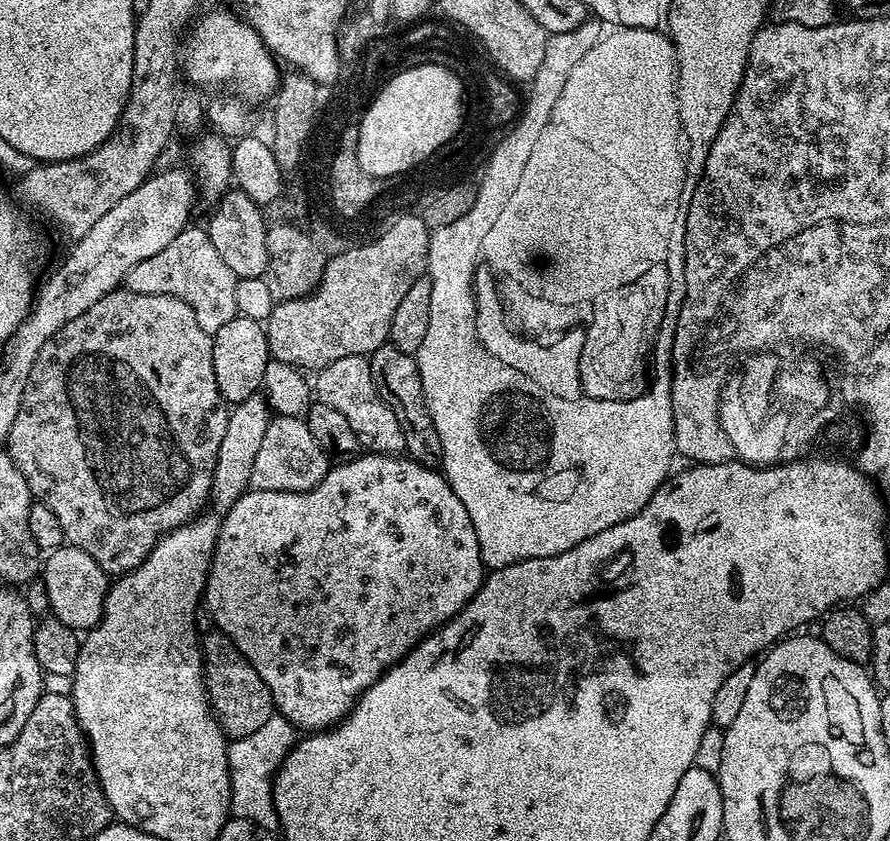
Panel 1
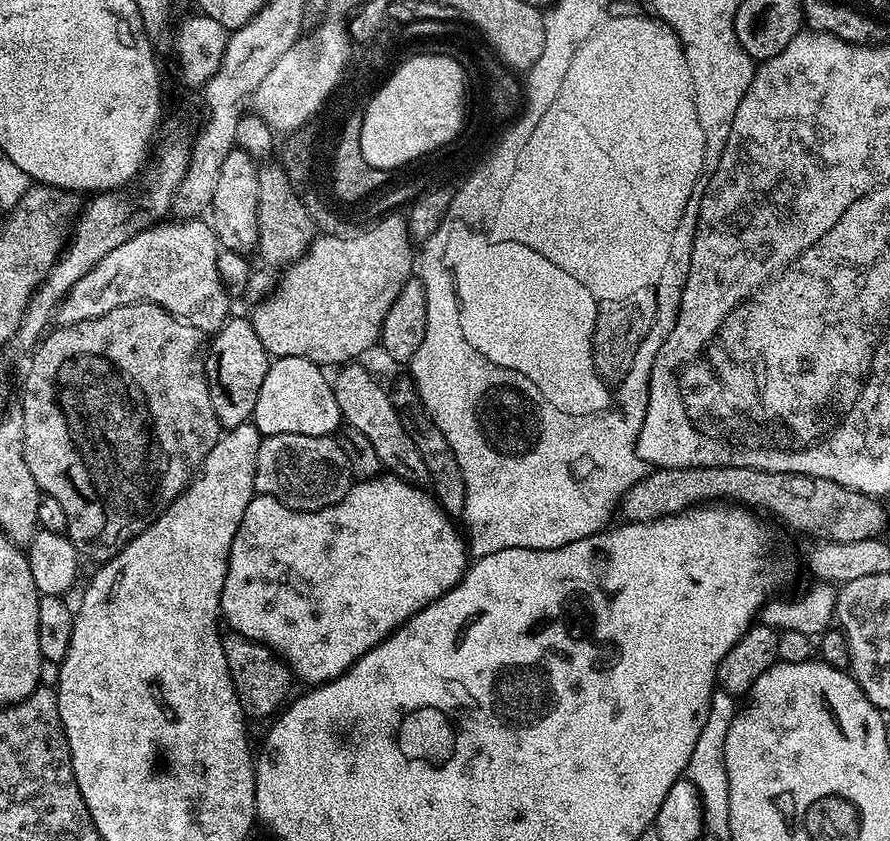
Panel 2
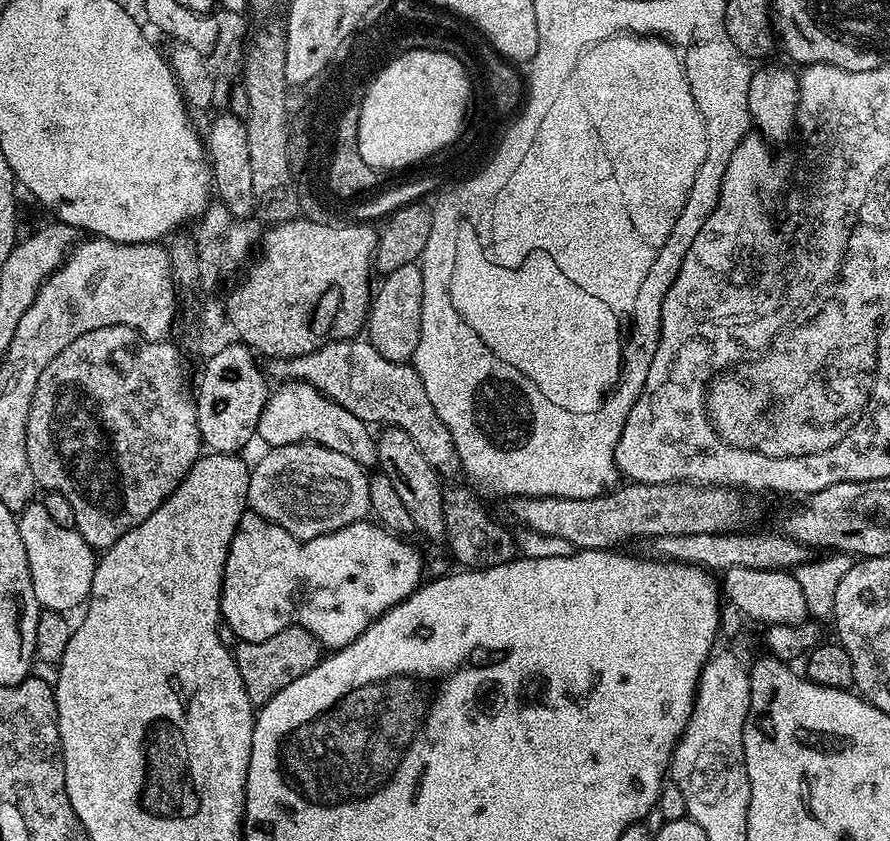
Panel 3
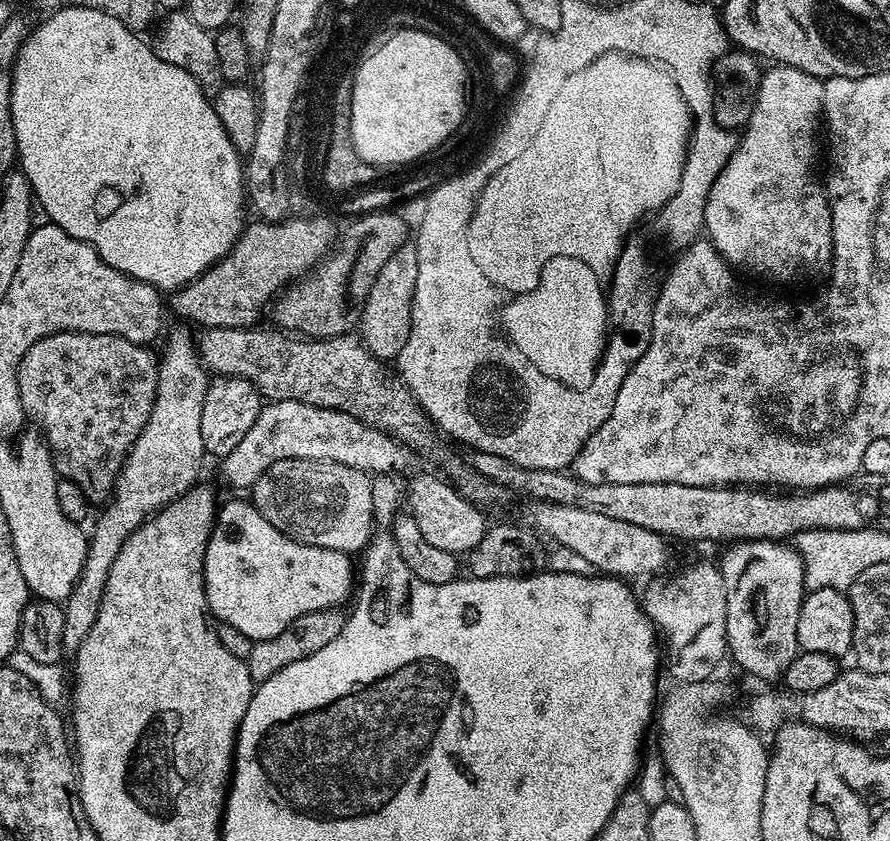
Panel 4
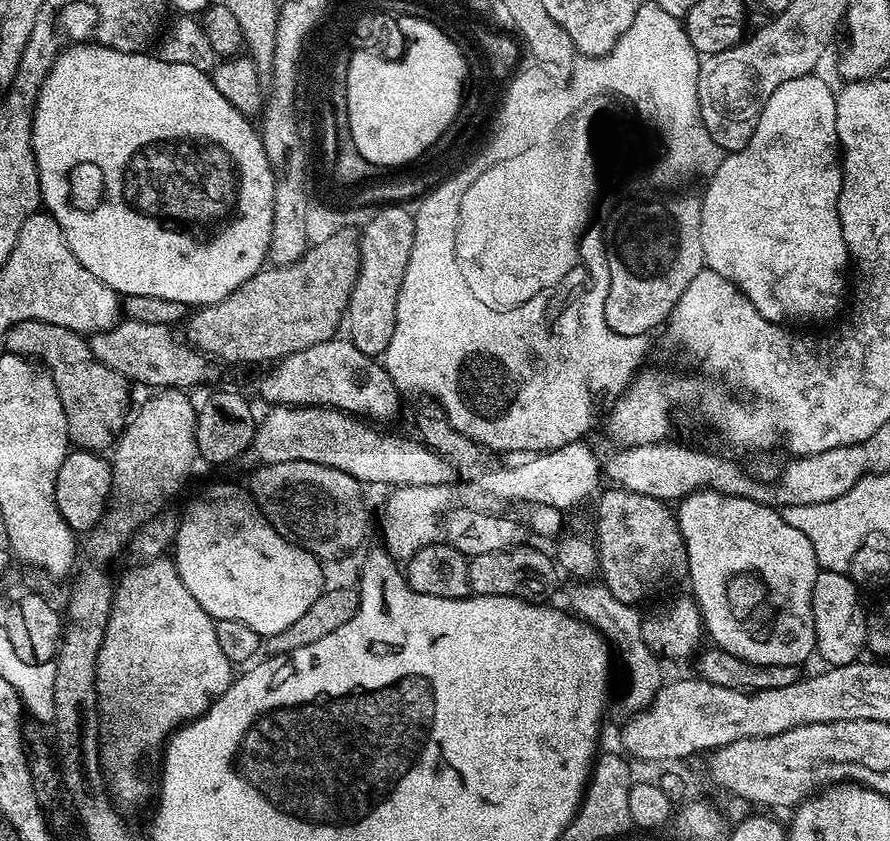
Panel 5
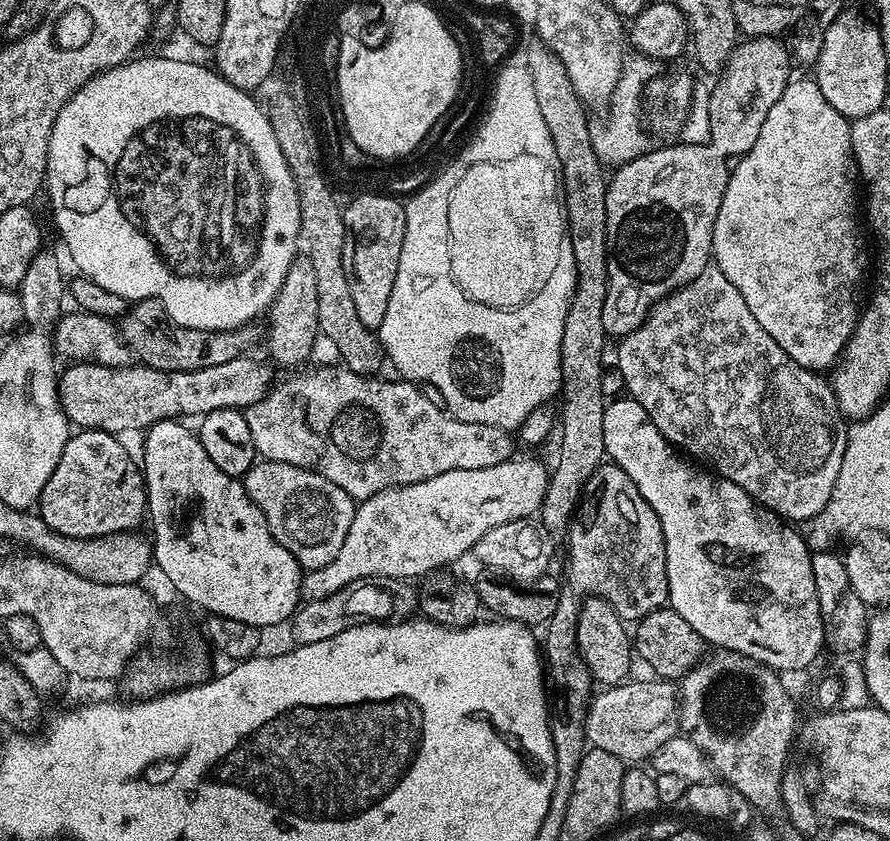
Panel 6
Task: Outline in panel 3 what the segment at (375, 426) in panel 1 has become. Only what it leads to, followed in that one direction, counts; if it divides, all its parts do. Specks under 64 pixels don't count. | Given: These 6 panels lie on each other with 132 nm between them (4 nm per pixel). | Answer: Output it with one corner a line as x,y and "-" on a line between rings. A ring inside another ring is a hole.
385,427
381,432
384,433
379,433
376,441
379,471
384,472
386,478
390,478
394,490
402,497
406,511
410,513
410,518
414,518
416,532
419,535
429,536
432,540
443,541
442,498
444,497
444,488
440,473
434,470
434,466
430,466
430,462
426,462
422,450
418,450
414,438
410,438
410,434
406,434
406,430

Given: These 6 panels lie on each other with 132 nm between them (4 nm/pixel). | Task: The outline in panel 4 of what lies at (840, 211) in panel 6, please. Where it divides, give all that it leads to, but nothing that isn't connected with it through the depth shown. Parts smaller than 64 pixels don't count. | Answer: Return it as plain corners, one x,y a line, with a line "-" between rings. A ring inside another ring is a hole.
785,64
772,66
760,77
760,89
756,91
756,105
752,108
752,117
748,119
742,135
739,137
734,154
726,162
722,174
714,182
710,190
710,198
706,202
706,214
704,215
704,228
707,239
711,240
713,246
718,250
718,254
727,260
729,265
740,268
753,268
756,272
761,272
764,276
769,276
772,280
788,280
791,276
796,276
799,272
804,272
807,268
820,268
829,263
832,259
832,223
830,222
830,208
825,189
816,181
816,176
812,173
812,167
816,164
816,127
821,127
822,113
824,111
824,86
821,77
811,76
797,68
791,68

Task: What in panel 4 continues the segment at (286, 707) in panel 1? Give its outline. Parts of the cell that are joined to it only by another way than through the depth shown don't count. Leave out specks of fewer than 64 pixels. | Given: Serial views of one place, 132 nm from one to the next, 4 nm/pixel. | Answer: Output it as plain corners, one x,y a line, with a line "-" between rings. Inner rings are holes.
251,499
244,500
228,500
219,505
216,514
216,524
212,528
210,534
210,542
206,546
206,554
204,555
204,585
206,586
206,598
208,599
208,608
212,611
213,617
219,623
229,623
235,629
240,630
243,634
248,635
253,642
265,640
266,638
274,638
274,634
282,634
282,630
286,630
286,626
290,626
290,622
294,622
294,618
302,618
302,614
310,614
311,612
326,612
329,608
340,608
343,600
353,595
354,592
354,564
352,568
353,557
347,552
339,552
338,550
326,550
318,546
310,546
298,542
294,538
290,538
286,534
282,534
282,530
278,530
278,526
274,526
267,520

